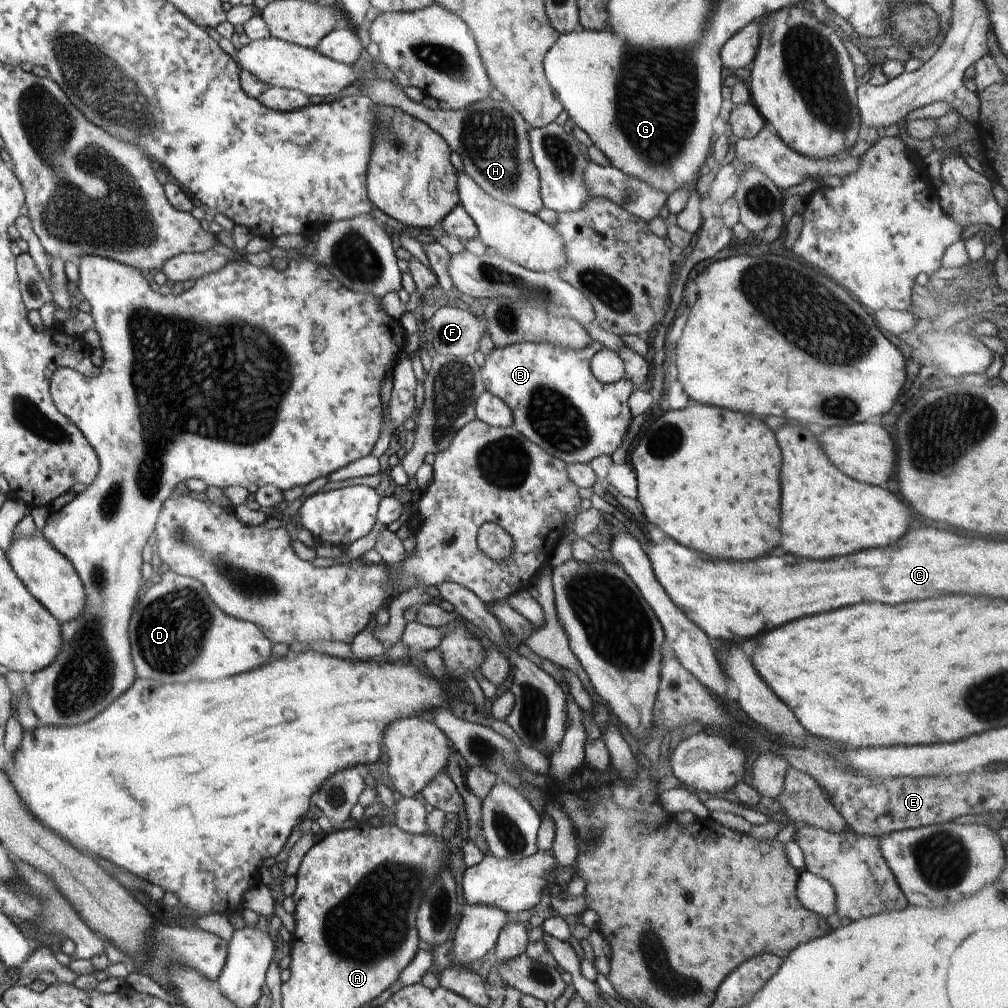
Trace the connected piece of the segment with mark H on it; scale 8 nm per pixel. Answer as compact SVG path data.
M372 78L367 82L366 96L377 106L392 106L418 118L438 132L448 143L451 152L460 154L466 174L487 195L515 206L524 212L537 215L542 210L540 194L541 177L533 162L526 121L508 101L494 99L474 102L464 110L440 110L426 108L424 104L412 102L404 89L394 80Z

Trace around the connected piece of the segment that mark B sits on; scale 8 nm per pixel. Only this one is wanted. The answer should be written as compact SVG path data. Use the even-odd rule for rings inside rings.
M594 339L588 348L578 352L554 344L531 342L504 346L504 348L495 346L494 350L484 358L484 365L480 369L485 390L506 402L506 406L512 410L516 430L530 442L566 464L589 464L594 457L611 455L622 444L626 428L631 425L631 419L634 418L628 408L628 398L635 389L634 384L626 378L602 384L596 380L596 376L590 370L592 357L604 347Z

